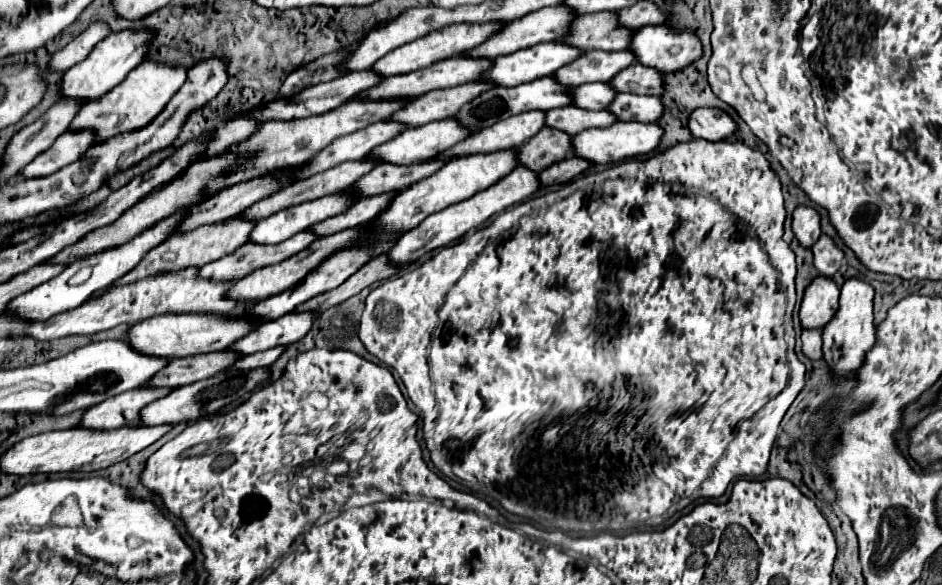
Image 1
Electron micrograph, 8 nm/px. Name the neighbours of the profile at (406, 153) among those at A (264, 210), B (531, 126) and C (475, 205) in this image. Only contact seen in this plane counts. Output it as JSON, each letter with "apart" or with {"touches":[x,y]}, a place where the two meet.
{"A":{"touches":[374,159]},"B":{"touches":[455,143]},"C":"apart"}

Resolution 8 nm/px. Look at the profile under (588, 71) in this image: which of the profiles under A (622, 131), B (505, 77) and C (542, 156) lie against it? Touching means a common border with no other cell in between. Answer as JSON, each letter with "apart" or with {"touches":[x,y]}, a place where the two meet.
{"A":"apart","B":{"touches":[568,63]},"C":"apart"}

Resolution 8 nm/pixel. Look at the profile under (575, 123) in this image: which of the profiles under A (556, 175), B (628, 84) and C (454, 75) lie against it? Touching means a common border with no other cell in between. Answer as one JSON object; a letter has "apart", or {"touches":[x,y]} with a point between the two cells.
{"A":"apart","B":"apart","C":"apart"}

